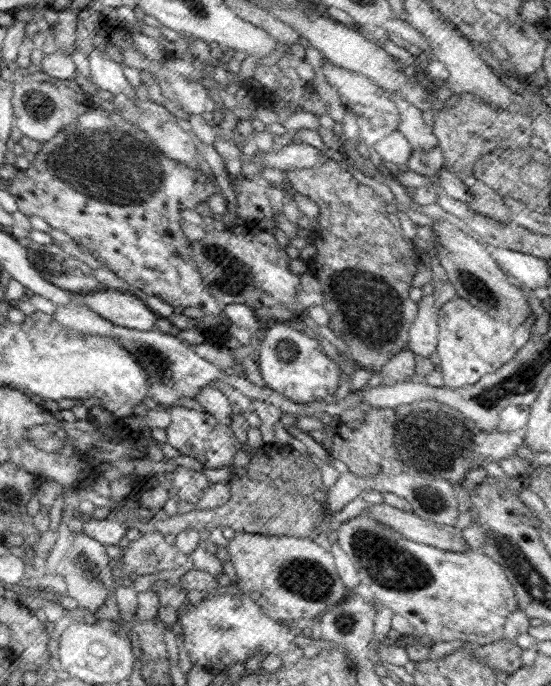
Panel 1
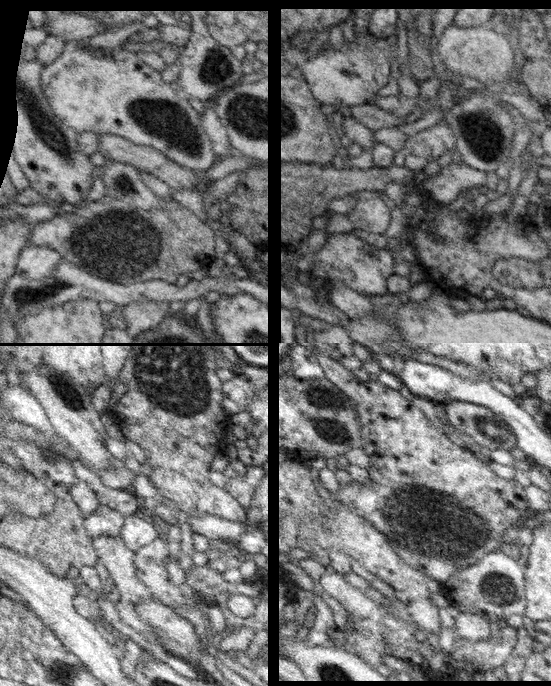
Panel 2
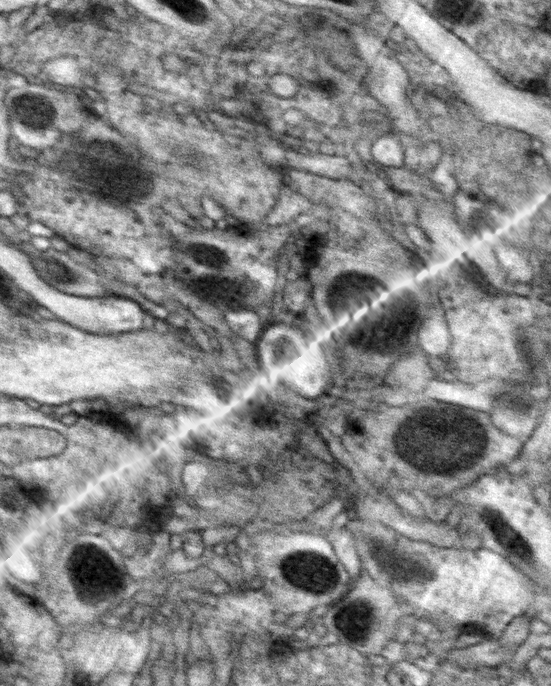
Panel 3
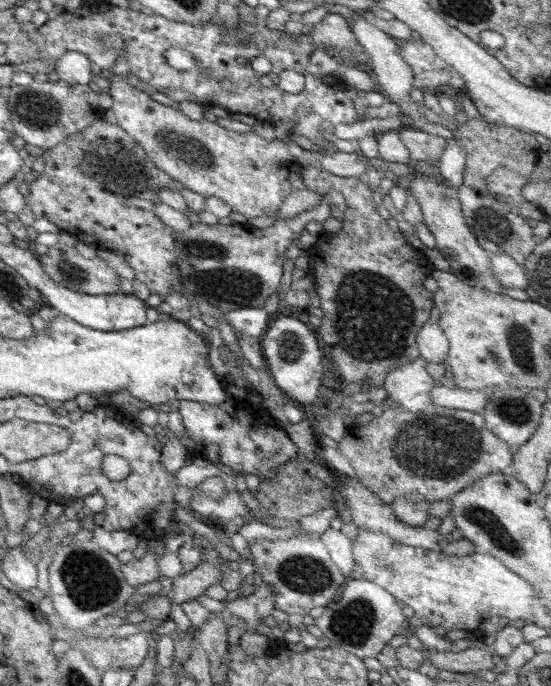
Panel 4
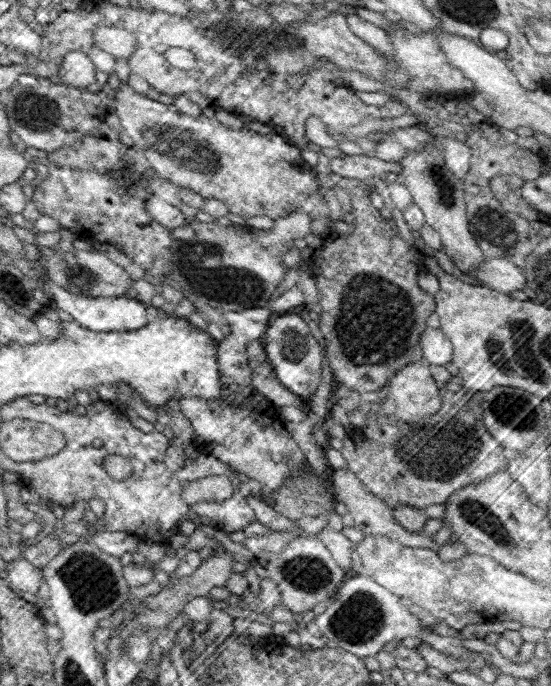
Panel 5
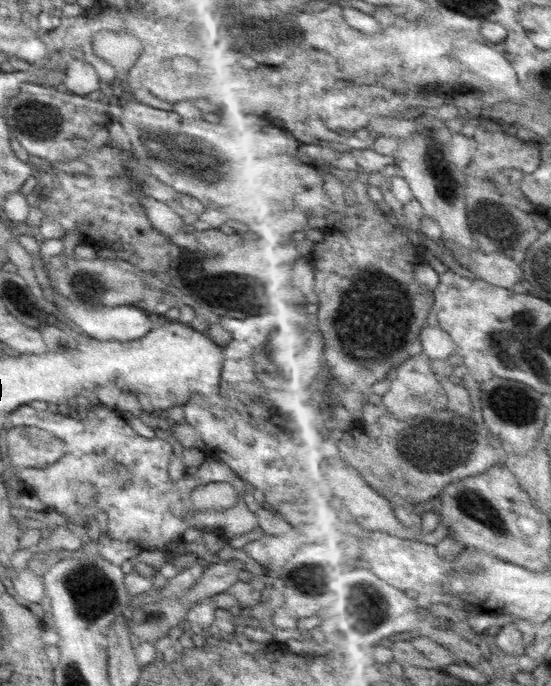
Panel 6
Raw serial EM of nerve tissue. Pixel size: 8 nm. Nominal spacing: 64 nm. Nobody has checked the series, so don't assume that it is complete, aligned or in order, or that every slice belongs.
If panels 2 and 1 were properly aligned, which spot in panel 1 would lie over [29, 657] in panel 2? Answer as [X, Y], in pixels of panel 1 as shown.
[493, 16]

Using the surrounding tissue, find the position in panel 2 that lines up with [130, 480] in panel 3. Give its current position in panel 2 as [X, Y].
[438, 219]

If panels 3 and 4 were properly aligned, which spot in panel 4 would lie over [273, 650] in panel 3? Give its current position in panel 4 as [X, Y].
[268, 654]

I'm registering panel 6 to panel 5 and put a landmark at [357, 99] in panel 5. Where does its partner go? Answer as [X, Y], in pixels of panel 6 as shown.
[355, 92]

